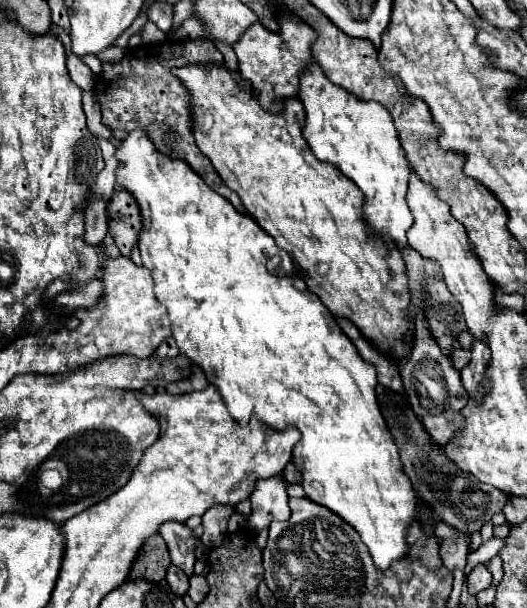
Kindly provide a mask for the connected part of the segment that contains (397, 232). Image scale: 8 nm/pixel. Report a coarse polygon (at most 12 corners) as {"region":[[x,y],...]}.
{"region":[[303,71],[303,137],[407,247],[409,165],[389,111]]}

